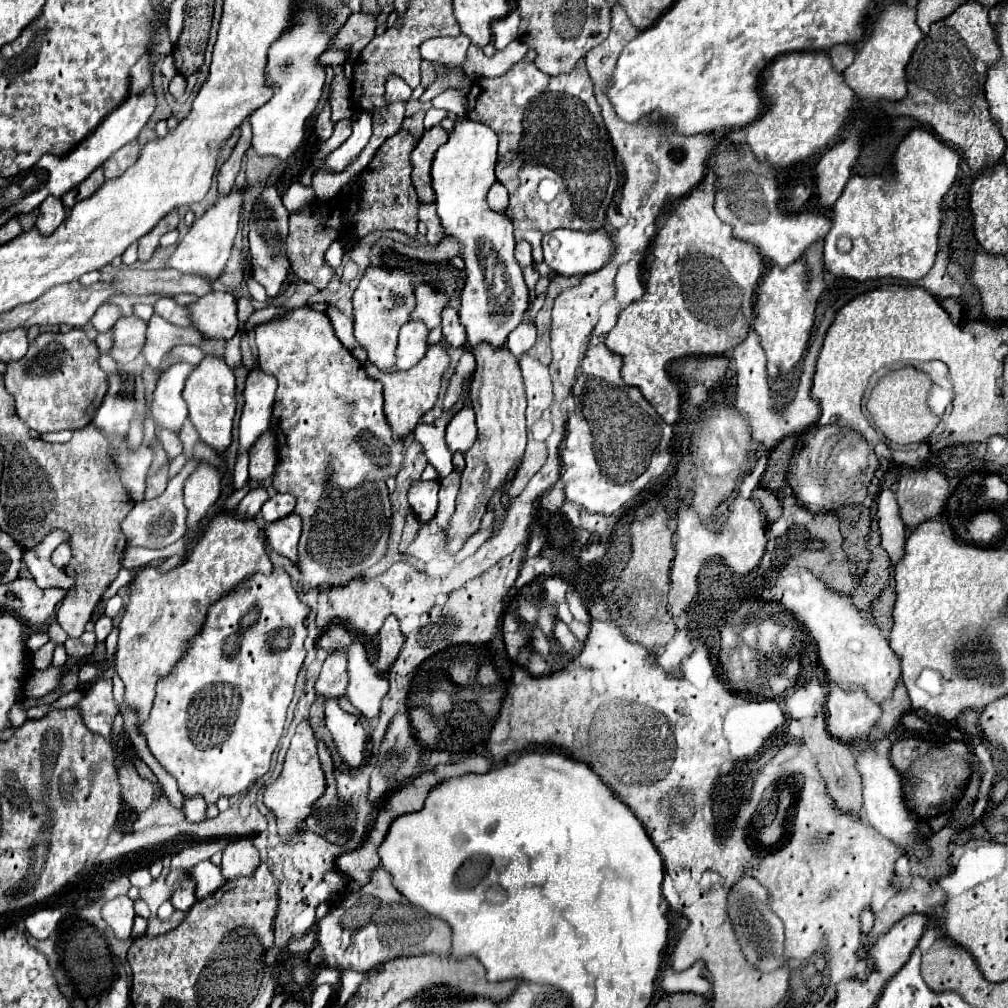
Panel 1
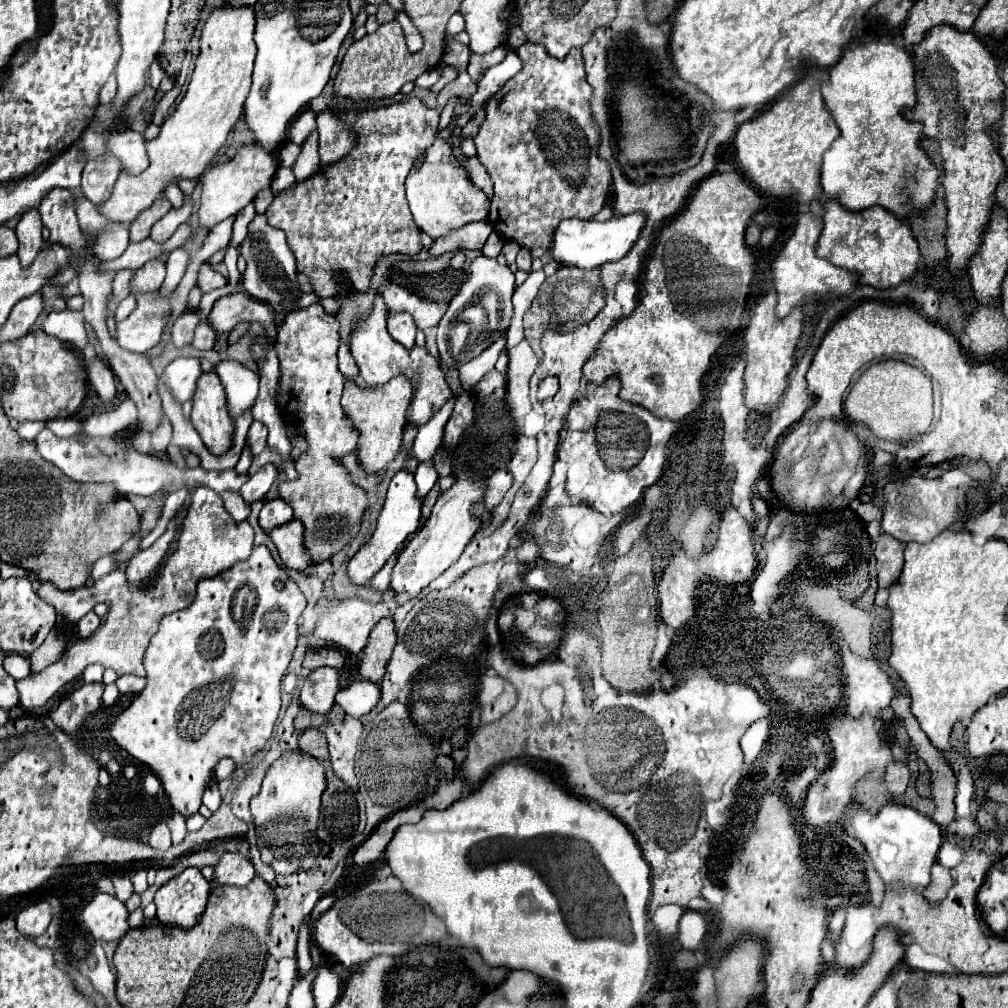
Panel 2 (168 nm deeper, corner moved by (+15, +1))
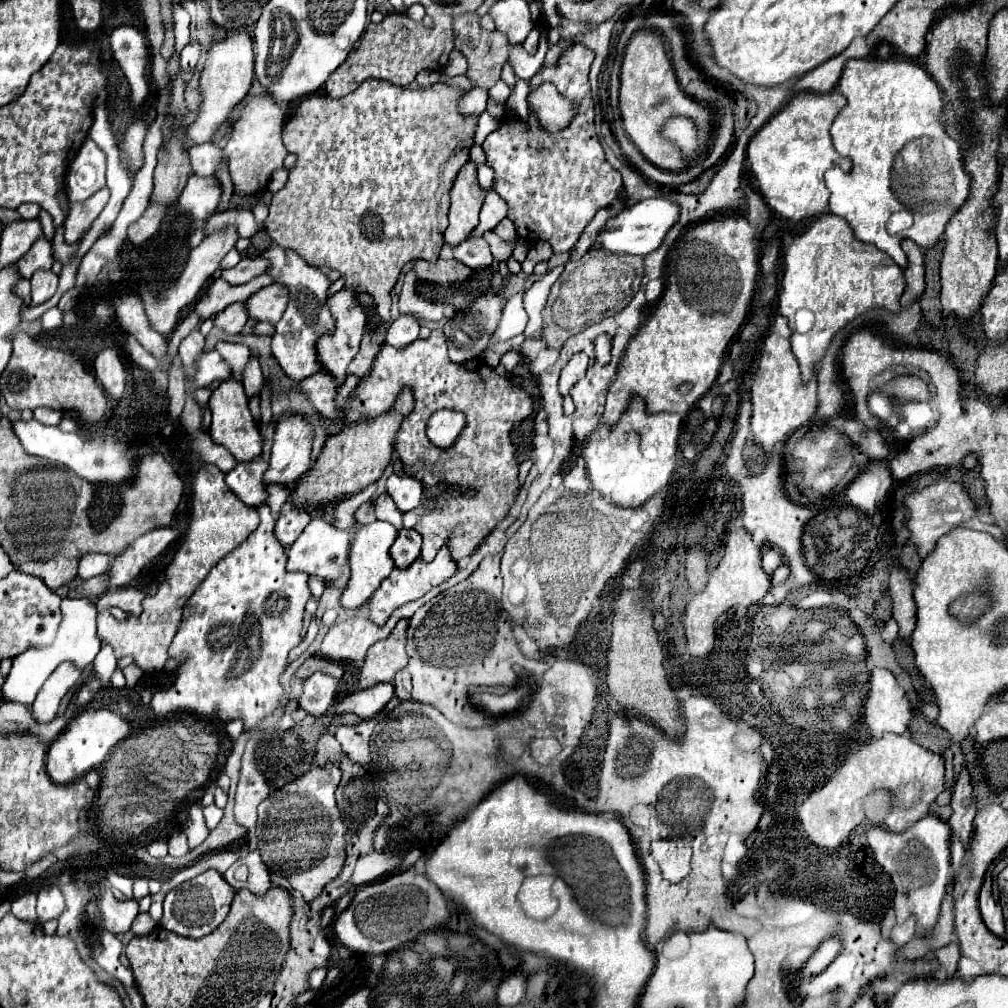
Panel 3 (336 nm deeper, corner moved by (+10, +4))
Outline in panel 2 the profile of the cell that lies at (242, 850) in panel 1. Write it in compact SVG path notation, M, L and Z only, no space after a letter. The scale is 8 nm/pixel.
M240 853L222 855L214 873L220 885L238 885L238 887L246 887L256 875L252 861Z

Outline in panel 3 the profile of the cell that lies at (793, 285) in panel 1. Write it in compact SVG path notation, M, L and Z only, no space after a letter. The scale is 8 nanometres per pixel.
M775 320L769 334L765 336L765 346L759 358L757 372L753 376L751 386L751 428L753 438L765 452L773 452L777 442L787 440L791 432L811 422L817 406L817 384L815 376L809 382L803 382L797 358L791 352L791 330L787 328L787 320Z

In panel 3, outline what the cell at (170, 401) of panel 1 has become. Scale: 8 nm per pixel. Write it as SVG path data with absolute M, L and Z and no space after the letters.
M217 350L213 352L203 352L197 362L195 362L195 376L193 382L197 388L203 386L211 386L213 380L227 380L231 378L229 366L223 362L223 358L219 356Z

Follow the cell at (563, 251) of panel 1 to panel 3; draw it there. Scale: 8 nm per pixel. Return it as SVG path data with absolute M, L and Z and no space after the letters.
M649 198L641 200L631 208L621 210L617 216L607 220L607 226L597 234L593 248L605 250L607 254L639 254L647 256L651 254L661 240L665 238L665 232L677 222L677 204L673 204L667 198Z

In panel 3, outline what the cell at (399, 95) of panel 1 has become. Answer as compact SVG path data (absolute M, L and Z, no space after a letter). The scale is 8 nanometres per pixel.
M422 70L417 74L415 80L421 87L429 87L438 83L440 79L439 71L437 70Z

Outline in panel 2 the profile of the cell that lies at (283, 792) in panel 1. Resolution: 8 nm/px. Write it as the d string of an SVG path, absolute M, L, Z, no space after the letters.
M292 751L268 769L260 795L250 801L262 861L268 863L276 873L292 875L292 871L298 869L310 871L314 859L320 855L318 837L314 835L318 831L320 797L324 793L324 787L324 767L314 757Z

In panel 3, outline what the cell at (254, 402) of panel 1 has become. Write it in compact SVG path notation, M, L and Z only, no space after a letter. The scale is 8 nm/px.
M219 342L217 344L217 352L221 354L221 358L229 364L231 368L231 376L235 376L237 380L243 378L243 370L251 358L251 352L247 346L243 344L227 344L227 342Z

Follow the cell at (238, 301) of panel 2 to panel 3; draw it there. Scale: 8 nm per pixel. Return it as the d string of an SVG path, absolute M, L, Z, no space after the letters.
M271 284L251 294L245 300L245 310L247 310L247 316L253 320L277 324L283 316L285 304L287 304L287 292L281 286Z

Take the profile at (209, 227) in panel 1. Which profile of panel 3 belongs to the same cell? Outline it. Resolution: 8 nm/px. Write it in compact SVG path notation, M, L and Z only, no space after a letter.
M261 94L261 96L253 98L247 104L247 108L241 112L239 120L233 124L233 132L231 132L231 138L225 148L211 148L211 150L205 150L207 146L189 148L193 172L203 178L217 178L217 168L221 164L227 164L229 176L231 176L231 186L233 186L233 198L253 196L257 192L263 192L269 184L271 174L275 170L283 168L283 160L289 154L281 140L283 122L285 122L285 112L281 110L279 104L273 102L271 96Z

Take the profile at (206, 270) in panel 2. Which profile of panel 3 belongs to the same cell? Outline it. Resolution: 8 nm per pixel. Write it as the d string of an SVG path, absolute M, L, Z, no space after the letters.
M243 258L235 268L221 270L219 278L231 286L239 286L239 284L249 282L255 276L261 276L265 266L267 266L267 260L263 260L263 258Z

